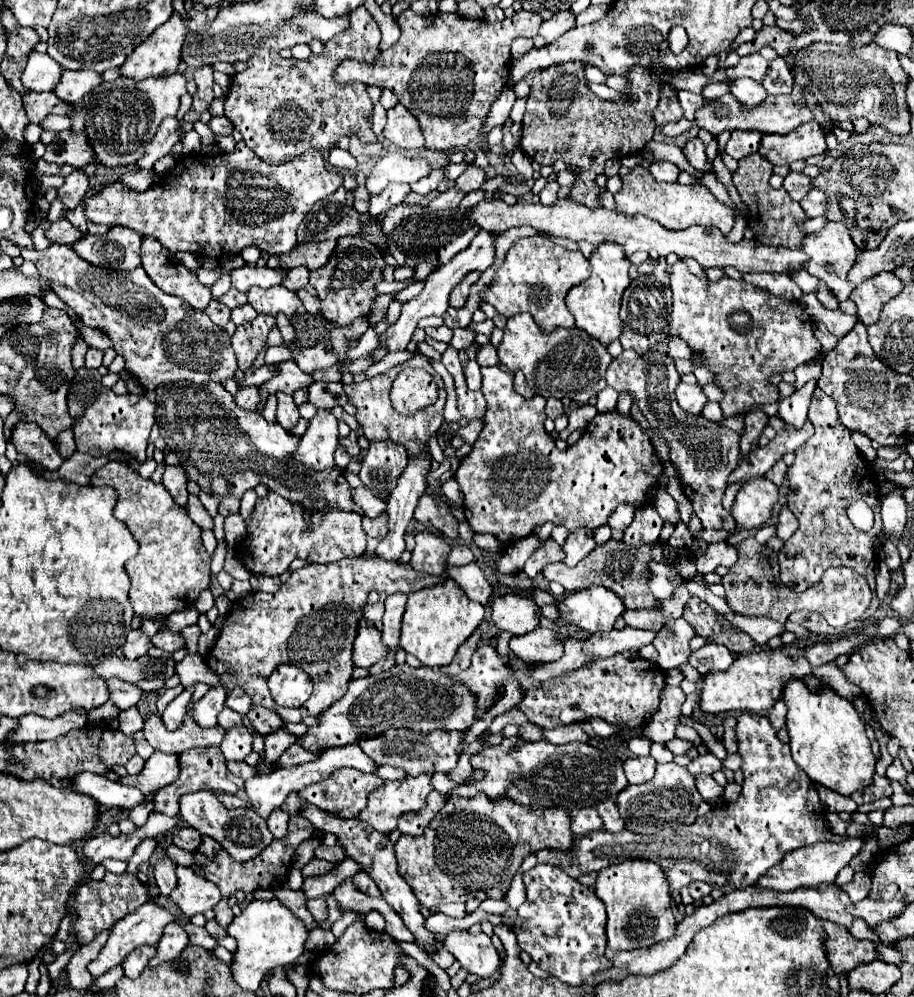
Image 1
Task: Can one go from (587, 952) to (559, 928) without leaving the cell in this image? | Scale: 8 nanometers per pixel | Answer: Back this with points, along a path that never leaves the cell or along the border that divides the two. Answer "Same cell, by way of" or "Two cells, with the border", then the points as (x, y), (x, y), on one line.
Same cell, by way of (583, 940)

